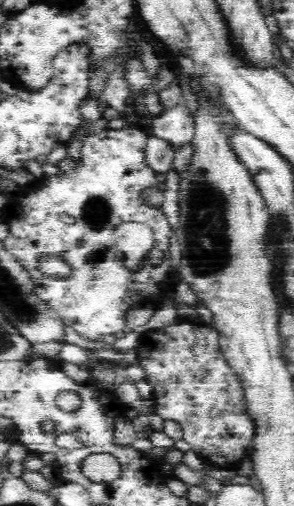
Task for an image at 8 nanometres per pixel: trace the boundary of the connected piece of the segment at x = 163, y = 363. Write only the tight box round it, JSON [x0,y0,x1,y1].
[134,316,254,469]

